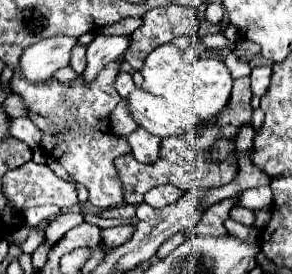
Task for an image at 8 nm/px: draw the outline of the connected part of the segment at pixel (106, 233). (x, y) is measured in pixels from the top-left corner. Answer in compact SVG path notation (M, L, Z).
M120 225L120 227L112 227L112 229L102 229L102 237L118 237L118 245L128 241L128 237L132 237L134 233L134 225Z

